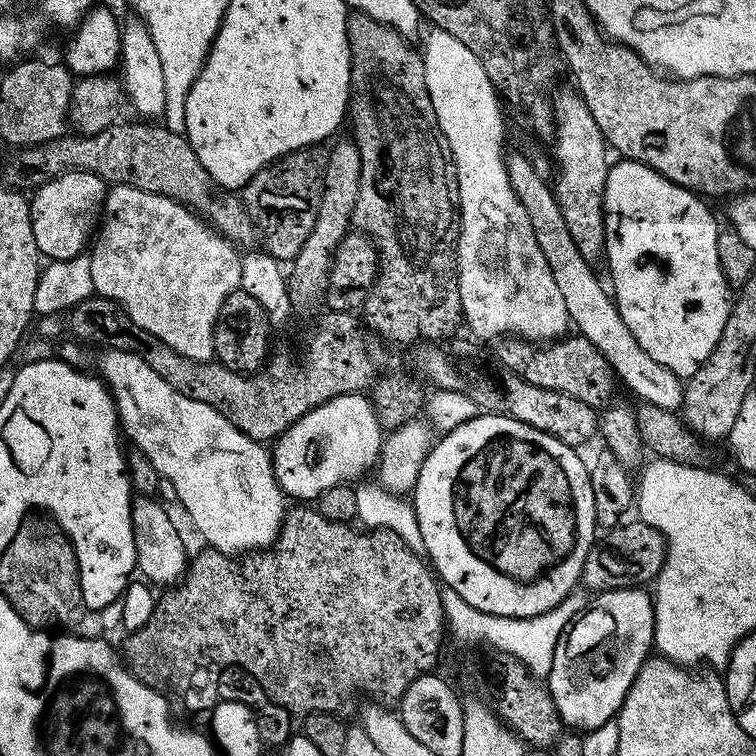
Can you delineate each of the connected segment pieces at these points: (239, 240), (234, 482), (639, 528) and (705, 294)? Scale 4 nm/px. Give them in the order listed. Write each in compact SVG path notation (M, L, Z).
M156 122L128 123L111 124L93 136L65 134L46 144L21 147L5 162L3 183L17 190L35 190L47 180L67 172L89 172L102 178L105 185L125 184L189 206L233 245L251 242L258 229L244 209L243 199L210 178L206 166L198 162L198 154L194 154L187 136L179 131L159 128Z
M121 348L101 351L98 375L108 386L108 391L116 399L116 412L120 415L123 431L133 440L135 451L141 452L162 477L170 478L174 490L178 490L179 507L188 511L192 524L204 535L209 549L229 554L251 554L257 550L267 550L276 543L286 515L286 497L280 491L280 483L272 469L269 449L261 441L251 440L218 414L214 406L186 398L162 374L150 370L138 354L130 354Z
M632 518L605 536L608 537L605 540L603 537L593 547L584 563L582 584L589 593L599 594L613 588L638 588L651 585L655 581L668 553L668 544L657 528L639 518Z
M623 158L617 159L617 161L617 164L615 161L608 169L606 190L604 191L603 259L605 261L608 260L608 272L612 275L612 284L610 283L611 295L616 301L616 309L620 312L622 322L626 322L626 326L630 330L630 334L634 334L638 346L642 346L642 350L646 350L646 354L650 354L650 358L654 358L654 362L662 362L662 366L666 366L666 370L670 370L681 378L693 376L704 365L706 358L710 358L714 346L722 338L722 330L726 326L726 318L732 313L732 305L734 303L726 278L722 274L722 266L718 266L718 238L720 237L721 229L719 227L716 228L716 220L712 217L711 210L704 205L707 203L697 193L670 182L662 174L650 170L650 166L646 166L642 162L634 162Z

